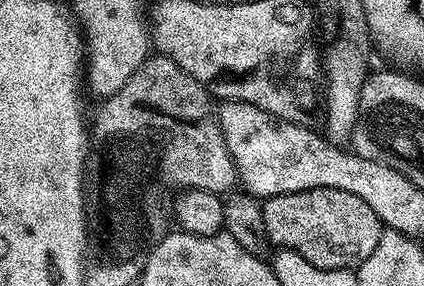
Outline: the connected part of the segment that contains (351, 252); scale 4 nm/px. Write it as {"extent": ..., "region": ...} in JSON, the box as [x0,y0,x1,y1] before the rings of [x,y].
{"extent":[262,187,382,269],"region":[[[323,187],[275,195],[272,199],[263,200],[262,206],[265,240],[271,246],[273,243],[273,248],[306,257],[306,261],[310,261],[310,265],[318,265],[318,269],[355,269],[378,246],[382,230],[378,213],[374,213],[374,209],[370,209],[362,197],[354,197],[354,193]]]}

